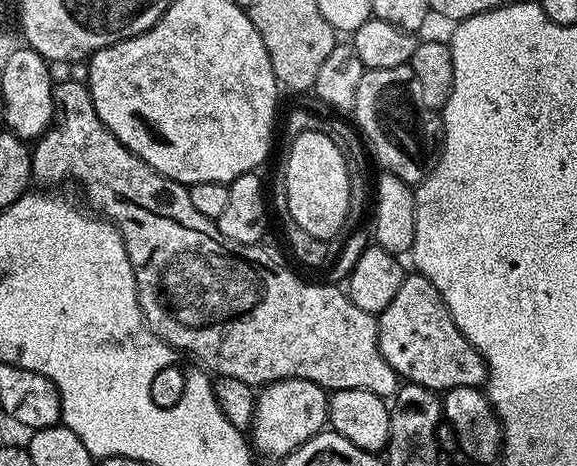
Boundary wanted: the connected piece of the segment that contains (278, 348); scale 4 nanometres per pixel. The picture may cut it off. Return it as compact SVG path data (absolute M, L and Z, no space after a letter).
M63 79L54 84L57 122L34 144L31 178L36 184L76 179L87 194L86 202L119 230L125 253L137 281L139 304L151 331L168 343L196 355L208 372L237 377L251 387L262 388L282 379L304 379L324 389L365 389L384 397L394 396L401 386L395 371L381 357L376 316L357 309L342 290L306 283L259 245L241 245L221 233L218 222L197 213L187 187L153 169L137 157L97 117L86 82Z

